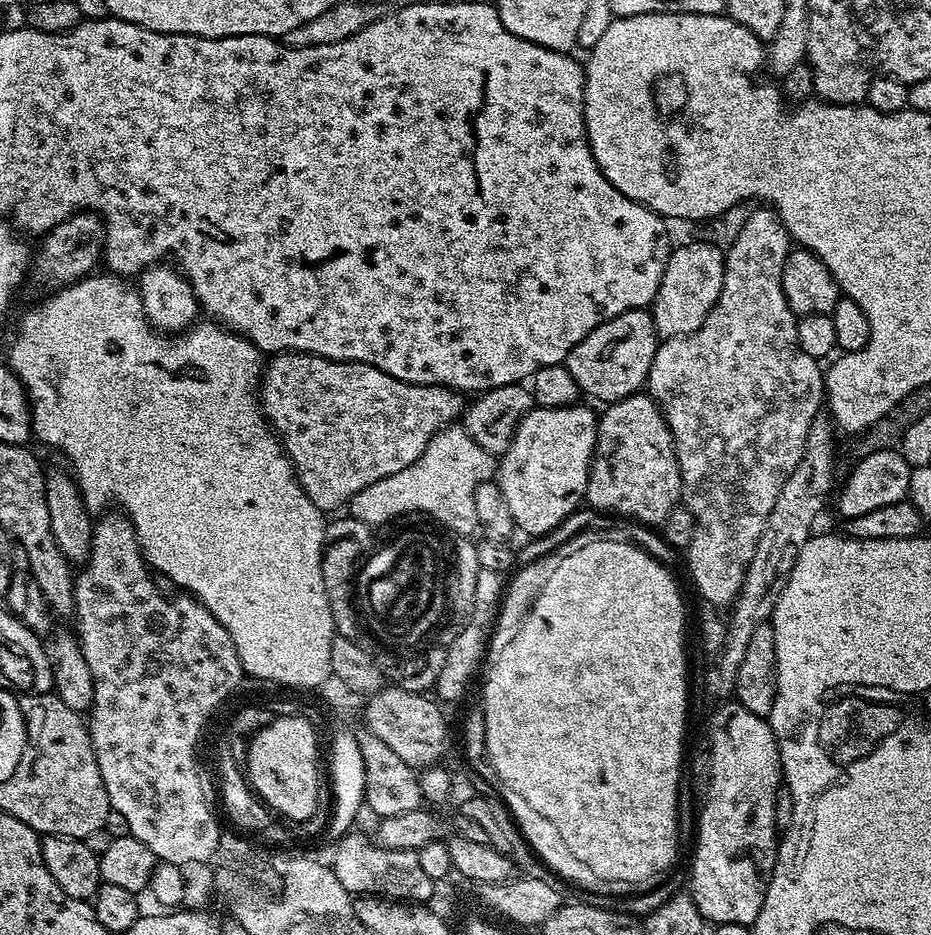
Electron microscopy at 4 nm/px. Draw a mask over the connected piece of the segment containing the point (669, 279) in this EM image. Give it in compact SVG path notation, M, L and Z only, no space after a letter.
M684 244L671 249L662 282L650 305L656 334L661 341L694 334L694 330L706 322L710 310L718 302L718 294L722 294L724 258L725 253L712 244Z

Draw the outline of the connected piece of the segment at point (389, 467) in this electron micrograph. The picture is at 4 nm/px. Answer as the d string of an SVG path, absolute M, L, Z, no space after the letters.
M281 352L273 355L269 360L272 361L269 364L267 361L262 372L262 383L258 389L258 396L262 401L262 411L268 423L272 425L280 443L284 445L288 459L292 461L296 479L300 481L300 487L314 502L314 506L318 506L325 514L331 514L335 508L343 509L348 501L354 498L354 494L358 494L358 490L386 478L390 474L398 474L398 470L406 470L406 466L410 466L423 454L430 438L434 438L434 434L441 428L449 427L453 422L459 421L466 407L465 397L454 388L441 388L438 384L402 382L369 364L353 364L350 360L327 360L321 356L311 356L309 352Z

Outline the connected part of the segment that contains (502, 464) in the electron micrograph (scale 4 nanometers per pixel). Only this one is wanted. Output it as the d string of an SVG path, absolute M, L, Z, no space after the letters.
M577 402L571 404L569 408L542 408L534 406L520 420L520 425L516 428L516 433L512 436L512 444L498 460L498 483L505 496L506 502L510 505L510 514L514 514L514 522L521 533L532 536L531 538L541 538L548 532L554 531L559 527L567 516L571 515L576 509L585 503L586 493L588 491L588 472L592 468L592 453L596 451L596 426L598 423L597 413L591 412L588 408L583 408L583 403Z

